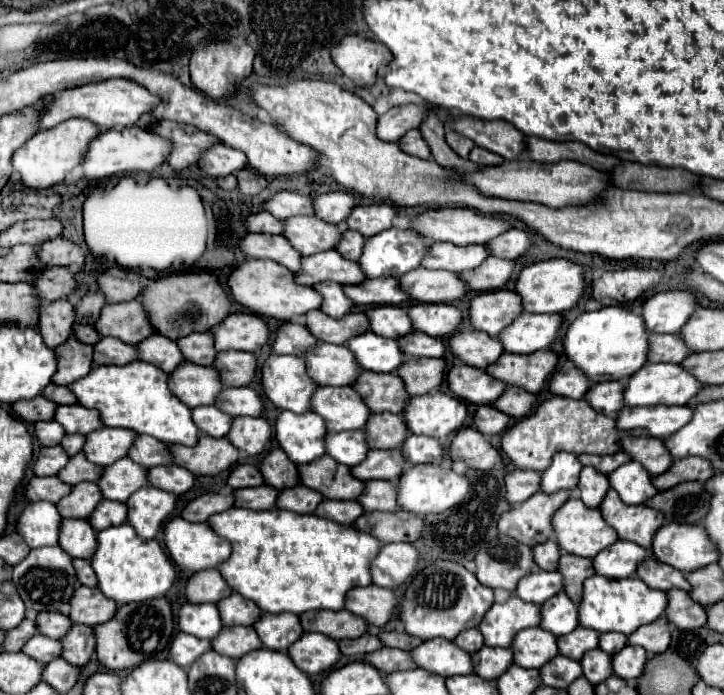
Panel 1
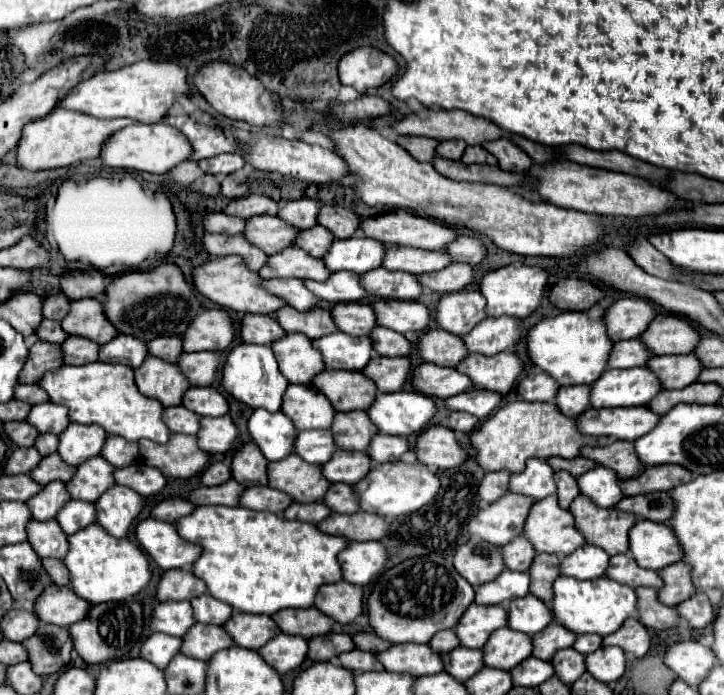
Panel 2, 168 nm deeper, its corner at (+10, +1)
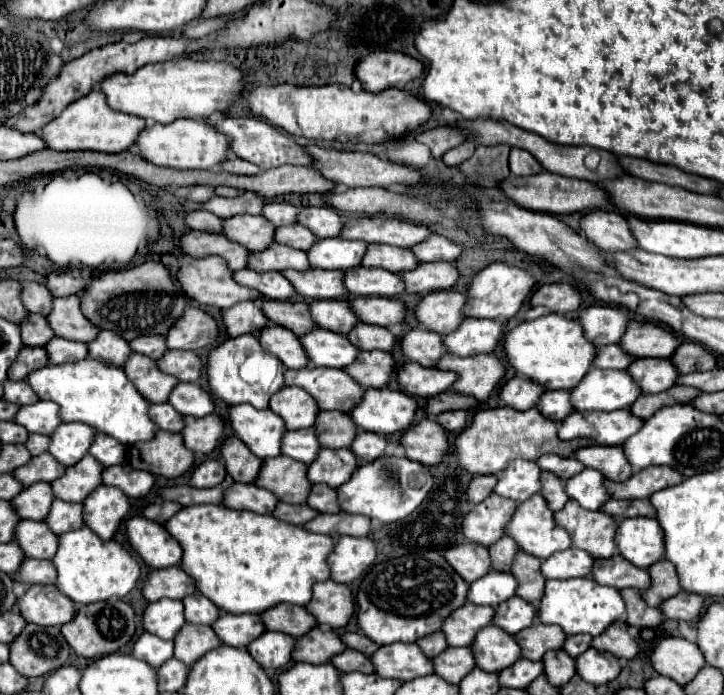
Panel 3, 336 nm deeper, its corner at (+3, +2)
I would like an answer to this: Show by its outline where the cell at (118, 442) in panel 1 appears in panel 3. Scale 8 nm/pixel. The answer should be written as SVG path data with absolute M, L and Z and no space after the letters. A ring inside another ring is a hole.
M61 423L49 443L49 453L65 467L75 465L89 449L93 441L93 429L89 425L79 423Z

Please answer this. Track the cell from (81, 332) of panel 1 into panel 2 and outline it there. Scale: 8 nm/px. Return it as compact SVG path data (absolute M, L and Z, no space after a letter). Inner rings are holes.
M44 320L40 324L40 330L36 330L36 336L40 340L52 342L52 344L62 344L68 338L68 332L64 332L64 328L62 328L60 322L56 322L56 320Z

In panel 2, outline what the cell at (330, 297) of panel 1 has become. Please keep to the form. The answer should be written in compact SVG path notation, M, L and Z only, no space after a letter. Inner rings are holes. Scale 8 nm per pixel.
M278 278L278 280L264 280L264 286L272 290L272 294L284 298L290 306L296 310L312 310L318 306L320 298L314 296L302 280L292 280L292 278Z

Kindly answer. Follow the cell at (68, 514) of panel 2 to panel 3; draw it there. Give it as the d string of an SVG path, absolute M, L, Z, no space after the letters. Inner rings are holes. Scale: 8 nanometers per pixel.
M55 499L43 521L55 535L67 533L71 529L81 529L83 527L83 505L81 503L63 503L63 501Z

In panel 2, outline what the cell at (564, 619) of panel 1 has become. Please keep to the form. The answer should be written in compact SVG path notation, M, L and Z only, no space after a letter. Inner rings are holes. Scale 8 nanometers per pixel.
M532 594L512 600L508 604L508 616L510 616L508 626L528 636L538 634L554 620L554 612L540 598Z

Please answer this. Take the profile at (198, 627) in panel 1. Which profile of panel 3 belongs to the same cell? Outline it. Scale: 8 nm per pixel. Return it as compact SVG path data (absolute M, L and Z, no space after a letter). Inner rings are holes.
M159 599L155 603L149 603L143 611L143 627L145 631L163 637L173 639L175 633L185 625L183 617L183 603L173 599Z

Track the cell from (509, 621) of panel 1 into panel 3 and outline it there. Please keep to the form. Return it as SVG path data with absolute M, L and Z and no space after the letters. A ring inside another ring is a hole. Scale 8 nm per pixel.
M465 603L455 609L447 619L443 619L441 631L449 647L467 647L475 639L475 633L487 627L493 619L493 607L481 607Z

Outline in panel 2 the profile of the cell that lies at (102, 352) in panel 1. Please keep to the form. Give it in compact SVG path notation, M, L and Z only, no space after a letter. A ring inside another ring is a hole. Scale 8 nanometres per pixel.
M70 336L68 342L62 344L62 350L64 350L64 362L78 366L78 364L96 362L98 354L100 354L100 344L88 340L88 338Z

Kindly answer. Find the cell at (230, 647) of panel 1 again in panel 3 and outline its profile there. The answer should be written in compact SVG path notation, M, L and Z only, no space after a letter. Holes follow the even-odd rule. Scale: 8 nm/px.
M185 623L179 629L173 643L175 643L173 657L189 667L207 651L221 645L221 641L215 637L215 631L209 625L191 625L191 623Z

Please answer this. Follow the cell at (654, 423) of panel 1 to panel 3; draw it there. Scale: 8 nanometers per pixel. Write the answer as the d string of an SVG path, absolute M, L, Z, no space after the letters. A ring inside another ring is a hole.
M627 409L619 413L569 413L559 425L559 439L587 437L599 445L623 445L627 437L637 433L643 419L631 415Z

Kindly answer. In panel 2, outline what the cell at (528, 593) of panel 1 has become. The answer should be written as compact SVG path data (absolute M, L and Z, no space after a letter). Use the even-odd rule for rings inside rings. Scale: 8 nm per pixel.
M504 570L504 574L496 578L496 582L488 582L488 586L476 588L476 602L478 604L506 604L526 594L530 594L530 574Z

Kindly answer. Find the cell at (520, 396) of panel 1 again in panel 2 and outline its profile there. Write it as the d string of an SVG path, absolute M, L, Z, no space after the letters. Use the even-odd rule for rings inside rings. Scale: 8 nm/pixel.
M472 388L464 394L446 398L444 402L450 410L462 410L462 412L478 416L480 420L486 420L488 414L492 414L500 406L502 394L492 392L492 390L484 390L484 388Z

